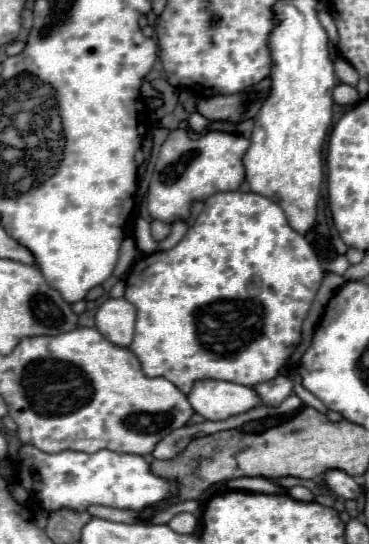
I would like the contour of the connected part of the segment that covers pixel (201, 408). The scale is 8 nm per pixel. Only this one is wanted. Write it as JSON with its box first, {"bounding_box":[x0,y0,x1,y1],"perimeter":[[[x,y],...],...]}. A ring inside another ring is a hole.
{"bounding_box":[188,380,262,420],"perimeter":[[[220,380],[196,382],[192,394],[188,394],[188,400],[192,402],[196,414],[206,420],[226,420],[262,404],[254,388]]]}

